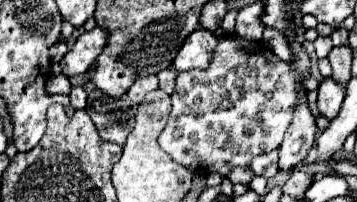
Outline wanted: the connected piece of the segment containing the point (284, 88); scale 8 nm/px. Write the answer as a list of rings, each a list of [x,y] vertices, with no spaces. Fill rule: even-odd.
[[[234,32],[222,34],[206,70],[178,72],[172,92],[170,120],[162,130],[158,144],[172,156],[172,160],[190,168],[192,172],[202,176],[220,174],[222,178],[226,178],[232,168],[248,166],[258,154],[272,152],[282,144],[282,136],[292,122],[294,106],[296,86],[290,74],[290,66],[260,42],[236,36]]]

